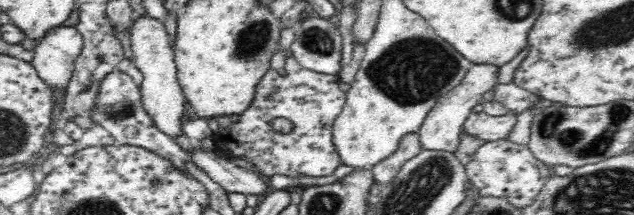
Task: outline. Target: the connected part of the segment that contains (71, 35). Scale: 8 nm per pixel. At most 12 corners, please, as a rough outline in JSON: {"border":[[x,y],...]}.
{"border":[[75,26],[53,30],[32,64],[59,94],[68,88],[84,46]]}

